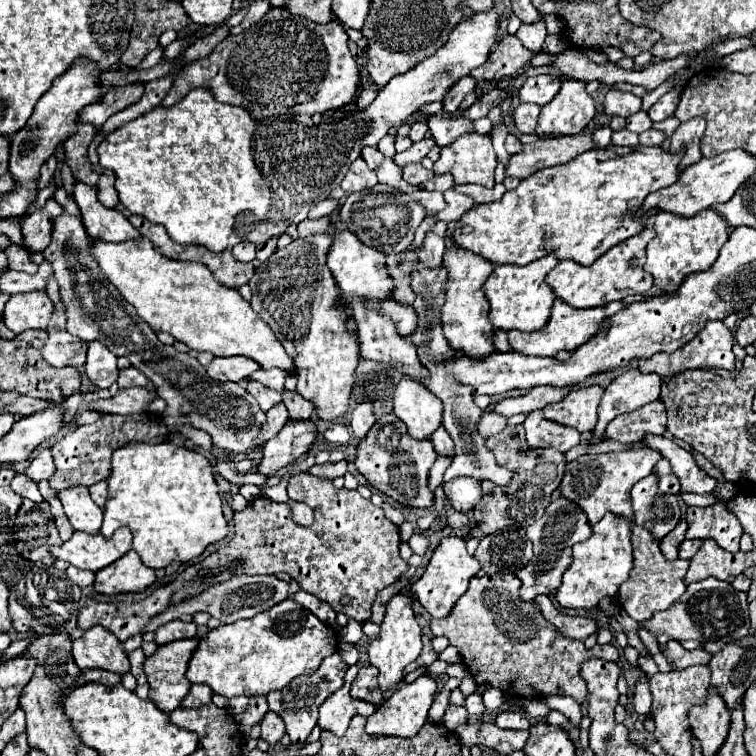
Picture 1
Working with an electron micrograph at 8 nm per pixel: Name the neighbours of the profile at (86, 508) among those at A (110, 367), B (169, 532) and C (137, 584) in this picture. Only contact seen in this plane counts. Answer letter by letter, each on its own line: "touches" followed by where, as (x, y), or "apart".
A: apart
B: touches (101, 521)
C: apart

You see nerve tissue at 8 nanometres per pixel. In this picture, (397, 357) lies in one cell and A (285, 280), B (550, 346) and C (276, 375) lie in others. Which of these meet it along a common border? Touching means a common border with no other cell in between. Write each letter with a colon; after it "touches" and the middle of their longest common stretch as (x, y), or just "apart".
A: touches (358, 344)
B: apart
C: apart

